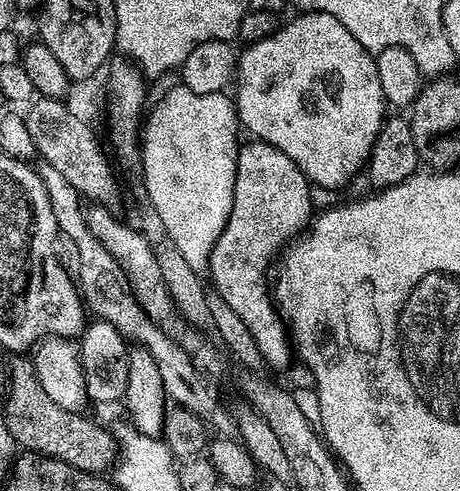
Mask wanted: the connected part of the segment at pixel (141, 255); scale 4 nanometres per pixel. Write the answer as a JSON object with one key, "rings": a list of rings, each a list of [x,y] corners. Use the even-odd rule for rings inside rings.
{"rings":[[[91,205],[85,211],[85,215],[92,235],[97,237],[102,246],[117,259],[121,268],[125,270],[141,308],[150,316],[153,322],[160,326],[168,326],[166,324],[176,318],[175,305],[163,281],[163,275],[160,274],[159,260],[148,245],[147,239],[144,238],[142,232],[135,227],[131,226],[130,228],[118,222],[113,217],[114,214],[111,209],[102,205]]]}

